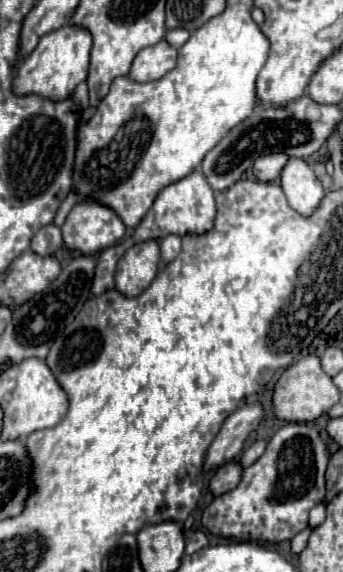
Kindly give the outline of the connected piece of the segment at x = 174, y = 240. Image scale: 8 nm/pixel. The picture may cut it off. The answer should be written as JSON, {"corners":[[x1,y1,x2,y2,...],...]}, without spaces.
{"corners":[[167,235,161,241,161,261,163,263,173,261,179,255,179,249,181,249,181,237,179,235]]}

